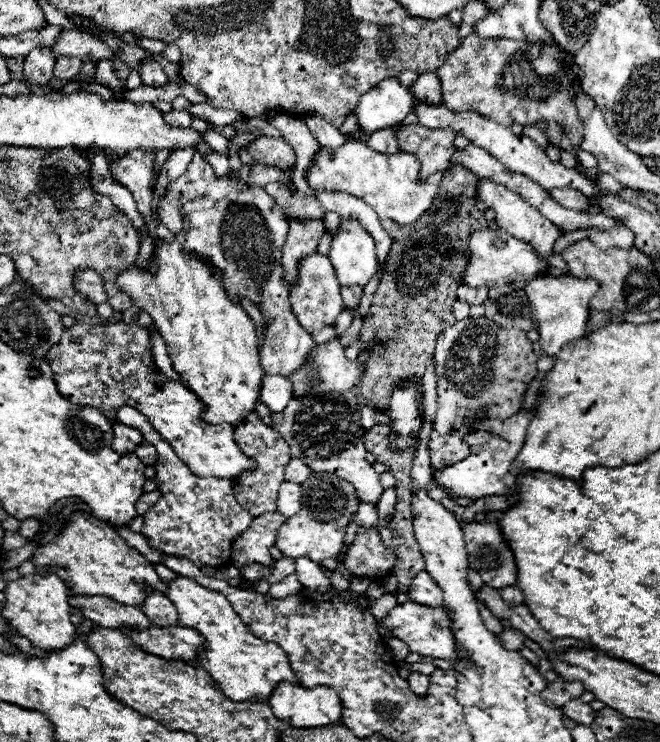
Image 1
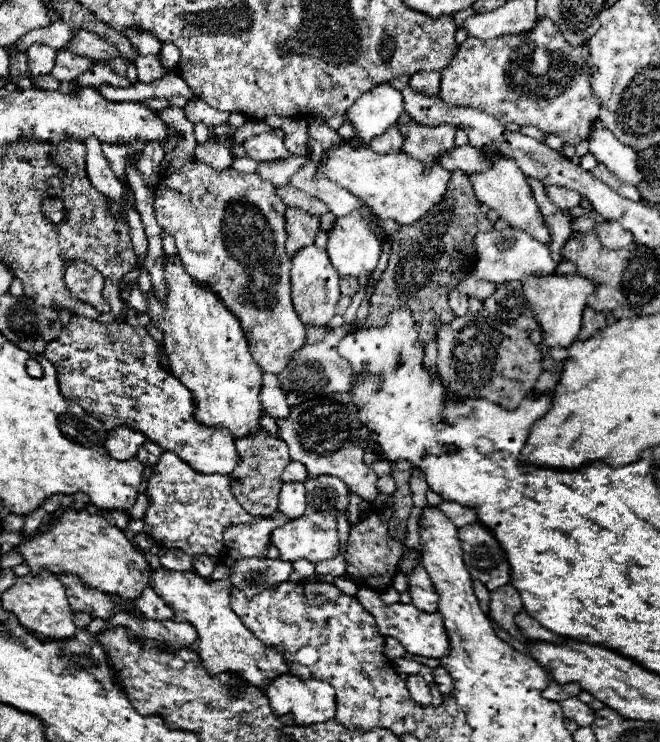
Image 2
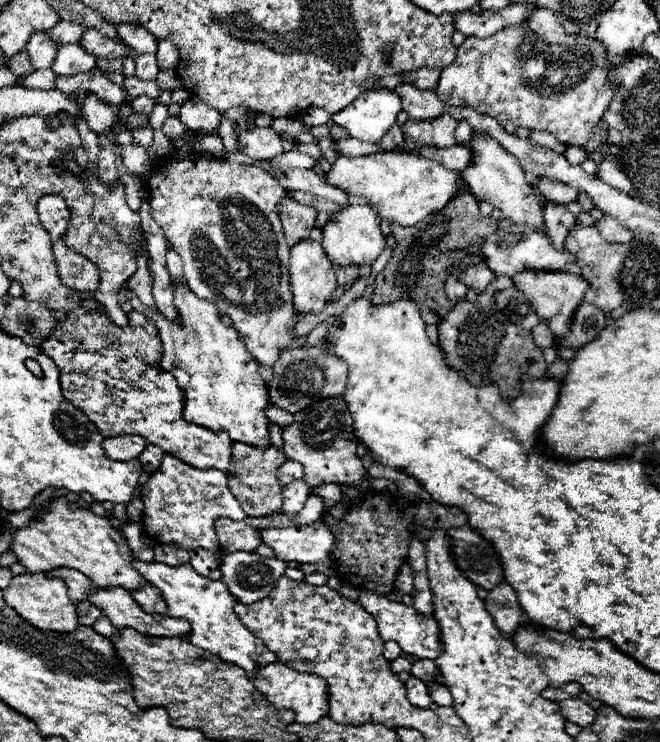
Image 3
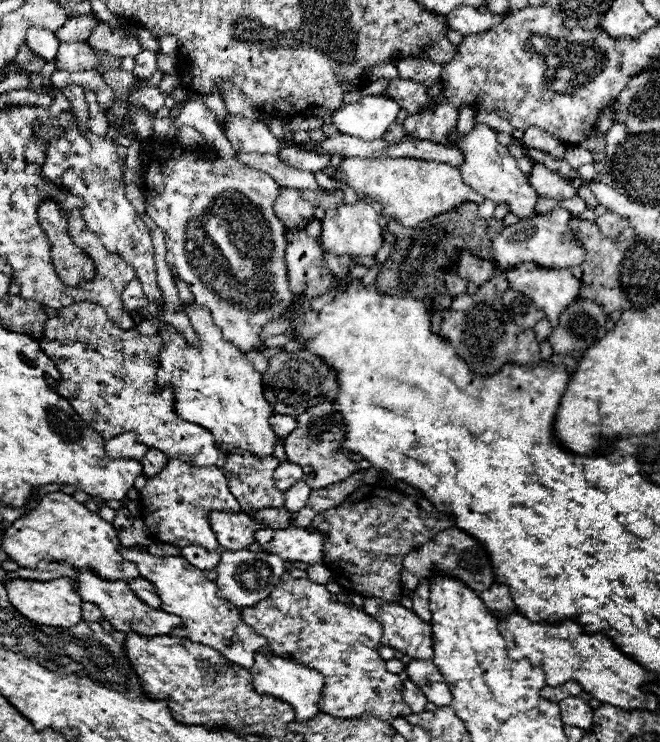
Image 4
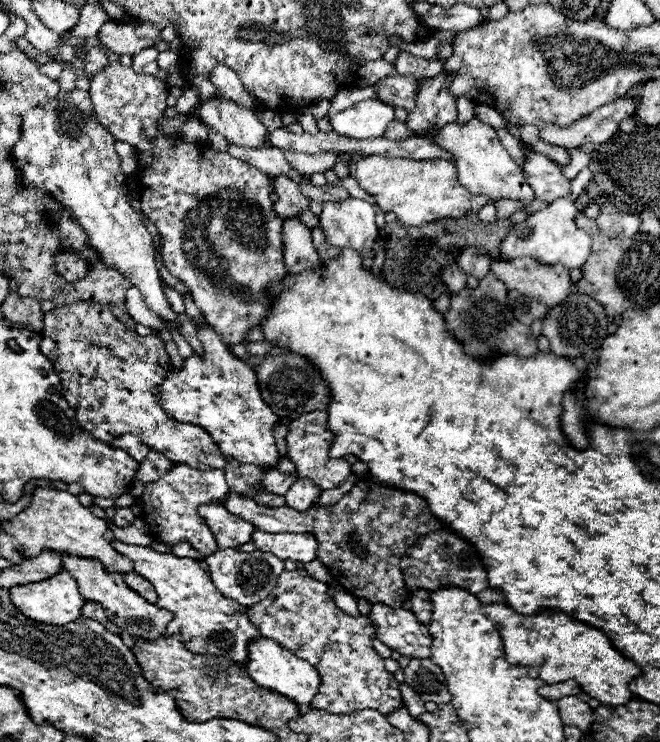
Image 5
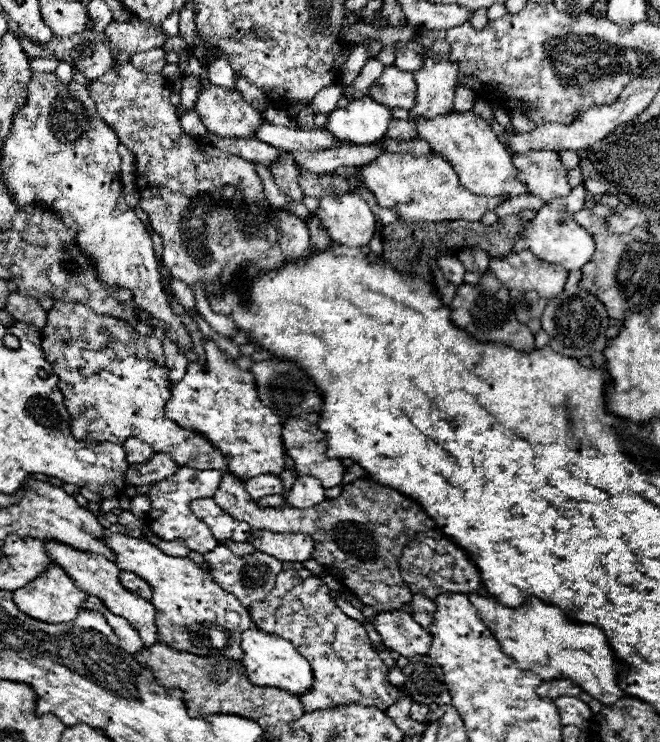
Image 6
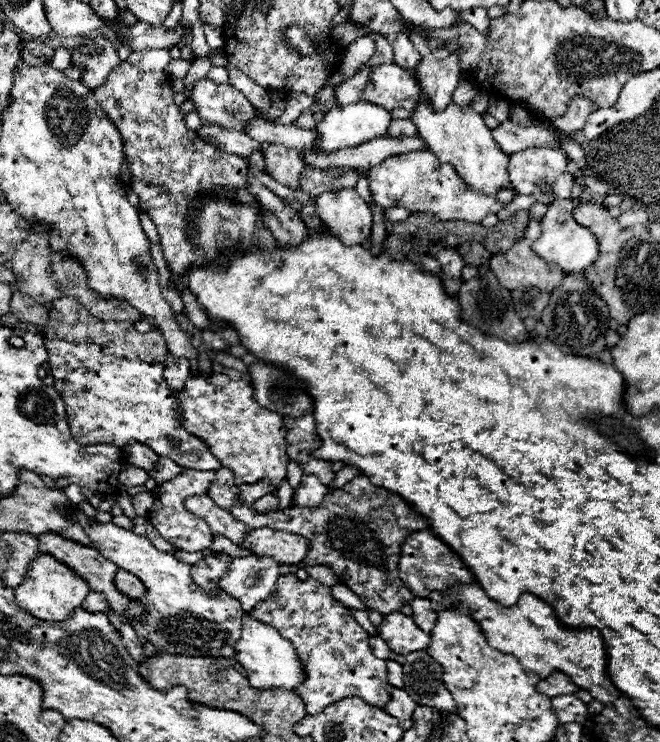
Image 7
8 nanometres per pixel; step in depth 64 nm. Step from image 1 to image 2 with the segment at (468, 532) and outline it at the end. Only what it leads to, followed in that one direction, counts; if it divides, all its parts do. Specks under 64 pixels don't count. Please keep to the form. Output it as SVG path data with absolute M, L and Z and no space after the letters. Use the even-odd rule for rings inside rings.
M482 524L458 528L464 564L472 578L480 580L488 590L496 590L510 582L510 566L504 550Z

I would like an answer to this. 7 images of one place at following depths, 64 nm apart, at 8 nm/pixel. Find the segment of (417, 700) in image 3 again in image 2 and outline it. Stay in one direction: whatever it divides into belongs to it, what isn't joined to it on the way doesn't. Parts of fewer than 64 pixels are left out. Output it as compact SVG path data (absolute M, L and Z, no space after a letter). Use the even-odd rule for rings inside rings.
M410 674L410 676L406 678L406 688L408 688L412 700L416 700L418 704L424 704L424 706L432 704L430 688L428 688L426 680L424 680L420 674Z

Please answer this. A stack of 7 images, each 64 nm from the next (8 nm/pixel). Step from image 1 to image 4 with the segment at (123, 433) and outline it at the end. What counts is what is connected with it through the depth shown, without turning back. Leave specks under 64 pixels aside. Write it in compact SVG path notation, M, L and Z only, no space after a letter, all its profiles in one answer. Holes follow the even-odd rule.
M132 432L114 436L110 440L106 440L106 452L112 458L136 458L142 460L144 454L148 452L148 448L138 440L138 436L134 436Z

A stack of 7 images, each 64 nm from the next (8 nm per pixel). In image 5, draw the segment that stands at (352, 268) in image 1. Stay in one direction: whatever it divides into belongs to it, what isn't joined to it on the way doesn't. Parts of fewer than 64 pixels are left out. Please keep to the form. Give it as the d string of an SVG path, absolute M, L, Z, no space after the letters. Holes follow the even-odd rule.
M348 196L346 200L340 200L340 202L324 202L322 214L318 218L320 218L320 226L324 230L324 236L332 246L336 246L336 248L348 246L348 248L362 252L366 248L372 248L372 242L378 240L378 228L376 228L374 216L376 216L376 210L370 202Z

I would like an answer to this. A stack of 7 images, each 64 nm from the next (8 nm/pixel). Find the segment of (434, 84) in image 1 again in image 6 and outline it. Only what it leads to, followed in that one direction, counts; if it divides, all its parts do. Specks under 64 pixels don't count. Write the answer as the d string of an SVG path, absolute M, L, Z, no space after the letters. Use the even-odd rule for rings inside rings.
M398 42L396 44L396 60L394 66L404 70L404 72L414 72L424 64L424 58L416 52L412 52L410 48L406 48L406 42Z

